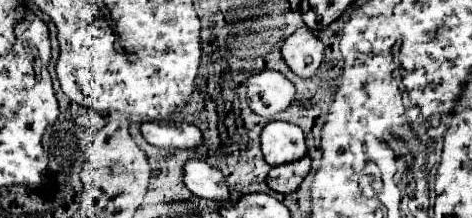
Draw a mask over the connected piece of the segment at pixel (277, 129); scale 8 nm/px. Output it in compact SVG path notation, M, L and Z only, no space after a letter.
M270 121L260 133L262 155L268 165L284 165L306 155L304 133L300 127L284 121Z

